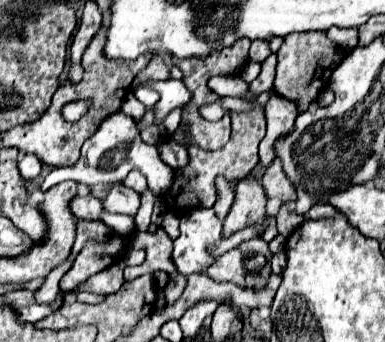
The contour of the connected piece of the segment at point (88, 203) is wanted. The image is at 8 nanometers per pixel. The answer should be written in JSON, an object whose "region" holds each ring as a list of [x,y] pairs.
{"region":[[[77,196],[71,202],[73,214],[81,220],[99,220],[101,212],[103,212],[103,202],[97,200],[95,196]]]}

